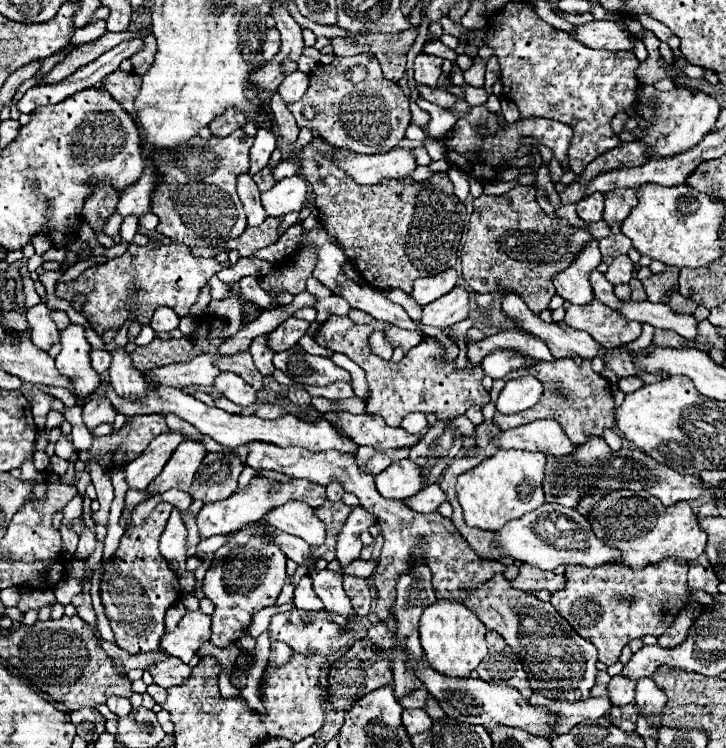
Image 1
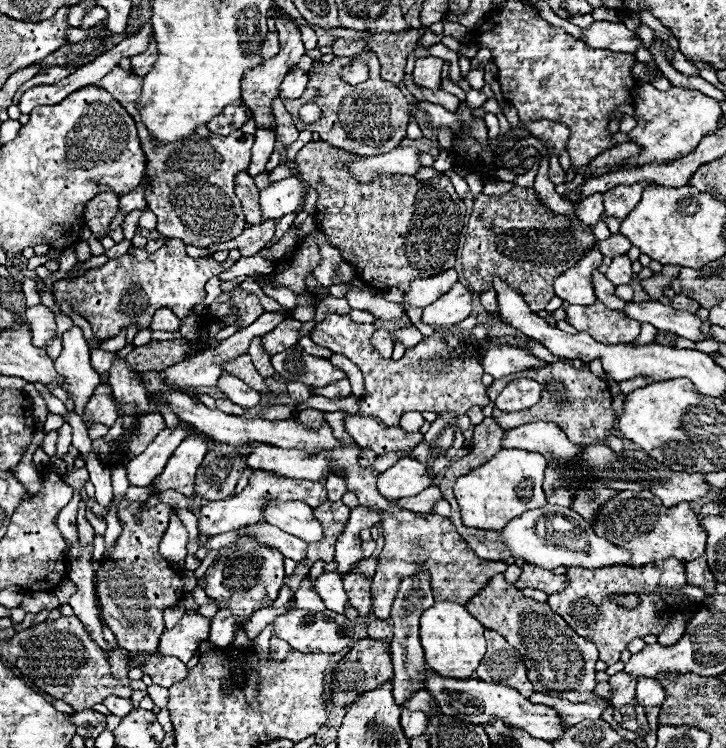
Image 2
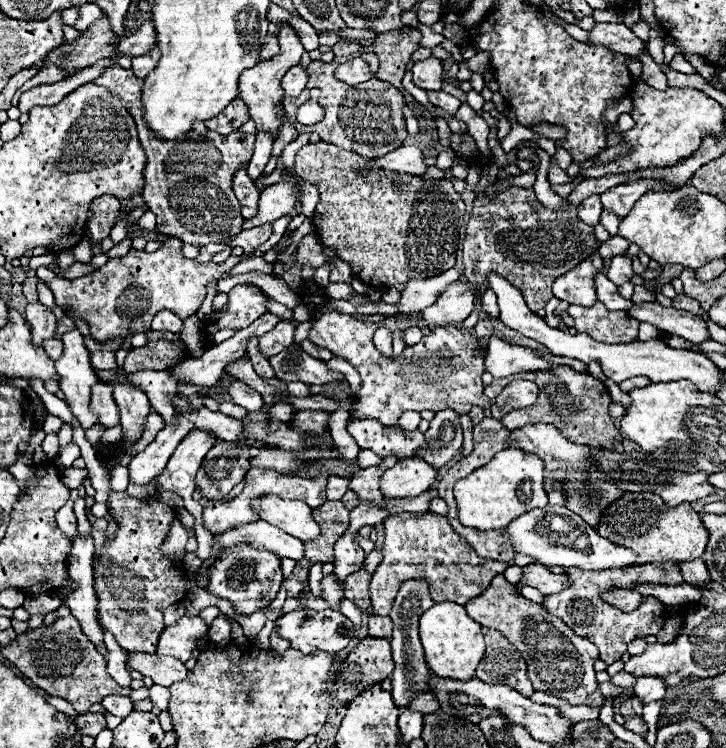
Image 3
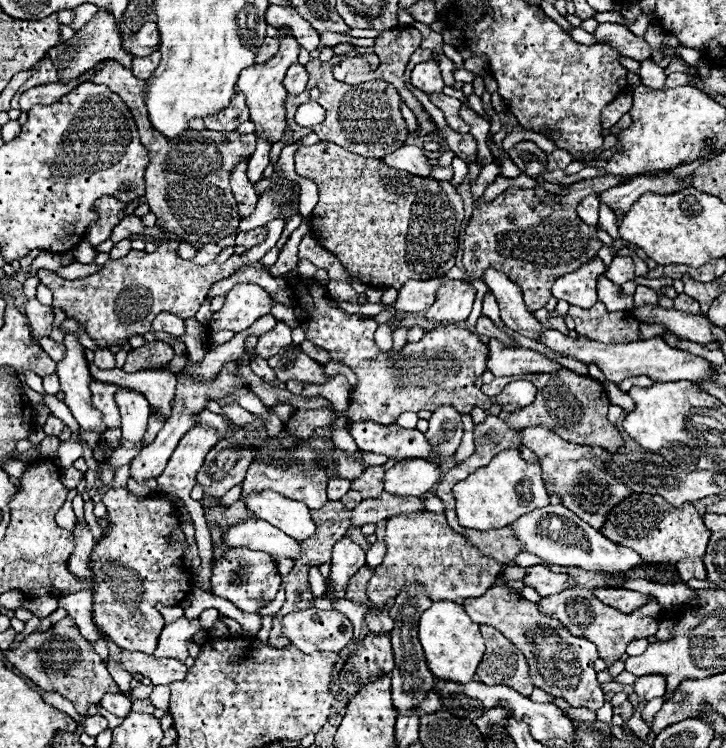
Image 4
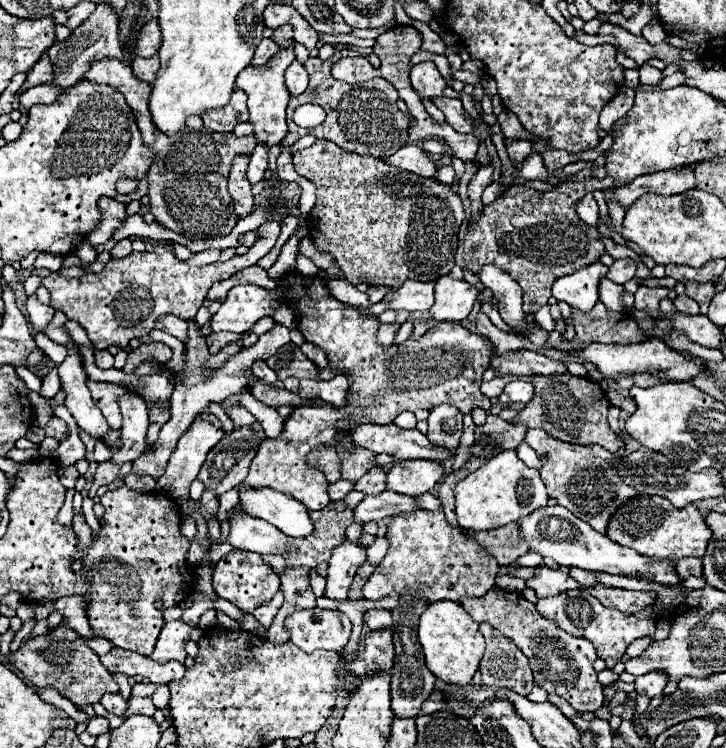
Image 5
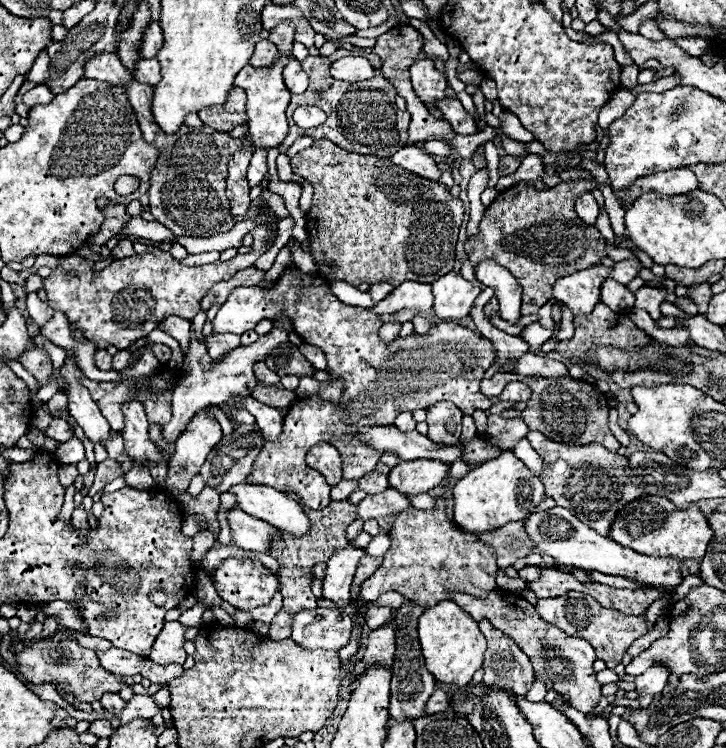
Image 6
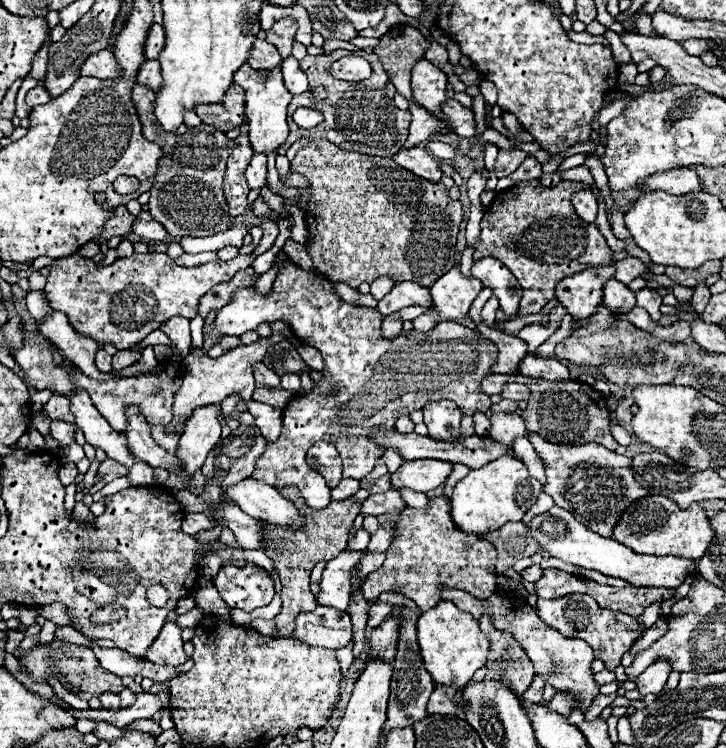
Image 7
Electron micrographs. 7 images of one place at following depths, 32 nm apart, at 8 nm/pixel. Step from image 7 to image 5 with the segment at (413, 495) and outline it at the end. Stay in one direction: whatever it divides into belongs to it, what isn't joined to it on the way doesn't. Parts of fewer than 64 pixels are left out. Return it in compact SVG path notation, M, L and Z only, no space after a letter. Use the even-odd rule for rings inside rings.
M424 494L424 496L414 498L414 500L416 500L418 508L426 508L426 510L438 510L440 508L440 500L436 496L432 496L432 494Z

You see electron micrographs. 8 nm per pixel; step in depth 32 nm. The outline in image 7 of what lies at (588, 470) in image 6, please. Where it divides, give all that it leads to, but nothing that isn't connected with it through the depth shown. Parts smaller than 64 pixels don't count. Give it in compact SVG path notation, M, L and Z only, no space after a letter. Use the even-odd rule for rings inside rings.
M530 434L528 440L544 460L544 492L554 498L556 506L566 508L580 524L604 538L612 538L614 528L628 506L650 494L648 488L636 482L630 458L616 454L596 442L588 442L582 446L558 446L546 442L536 434Z

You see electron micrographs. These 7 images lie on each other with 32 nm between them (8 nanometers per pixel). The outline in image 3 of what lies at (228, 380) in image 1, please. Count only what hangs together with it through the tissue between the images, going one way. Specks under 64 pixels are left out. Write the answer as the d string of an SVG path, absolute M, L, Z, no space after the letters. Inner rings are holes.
M232 382L226 392L230 394L232 402L246 408L248 412L262 412L264 410L264 402L260 400L260 396L256 396L256 392L252 392L252 388L248 388L244 382Z

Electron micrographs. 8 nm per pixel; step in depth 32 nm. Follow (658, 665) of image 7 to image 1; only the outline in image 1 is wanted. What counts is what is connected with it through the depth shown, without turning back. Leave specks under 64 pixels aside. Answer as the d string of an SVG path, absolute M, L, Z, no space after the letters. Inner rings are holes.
M640 678L636 684L636 706L642 708L644 716L654 728L662 726L660 724L662 716L650 716L650 714L652 712L662 714L664 704L666 704L666 694L660 690L660 686L652 678Z

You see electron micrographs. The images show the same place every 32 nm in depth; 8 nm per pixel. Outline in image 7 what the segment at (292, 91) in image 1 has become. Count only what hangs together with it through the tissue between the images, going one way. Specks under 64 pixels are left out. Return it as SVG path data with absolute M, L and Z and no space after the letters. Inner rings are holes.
M288 56L282 60L282 78L284 78L286 90L292 94L300 94L300 92L308 90L308 78L300 70L298 60L294 56Z

